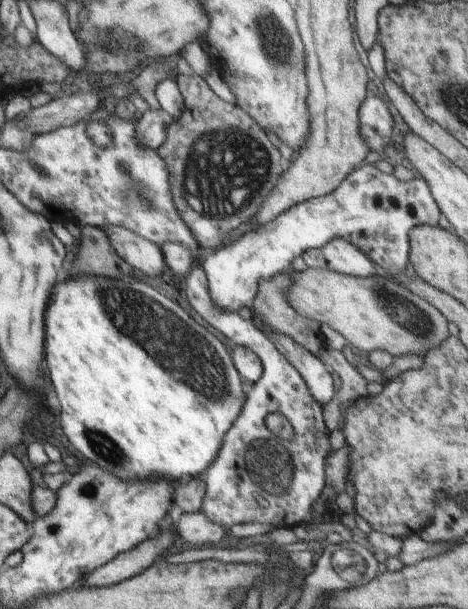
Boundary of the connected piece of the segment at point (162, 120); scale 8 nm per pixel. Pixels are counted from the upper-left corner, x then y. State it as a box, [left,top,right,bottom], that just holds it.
[135,108,175,150]

